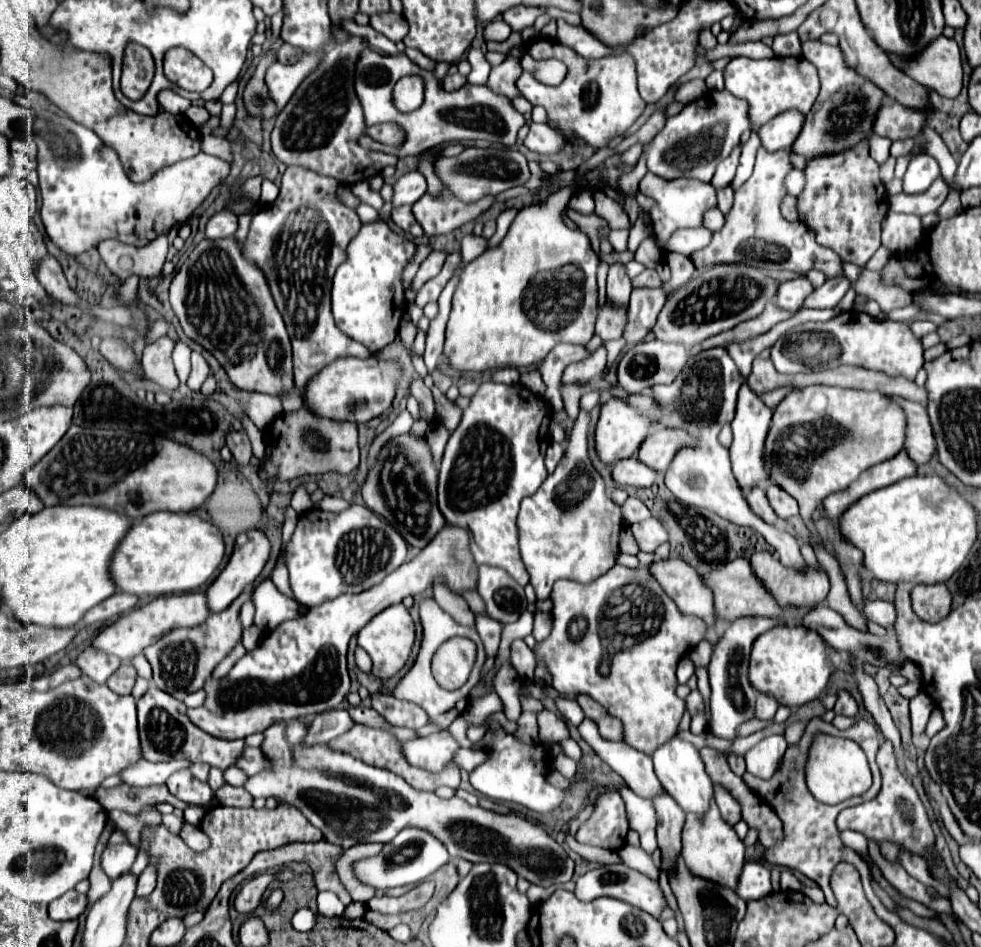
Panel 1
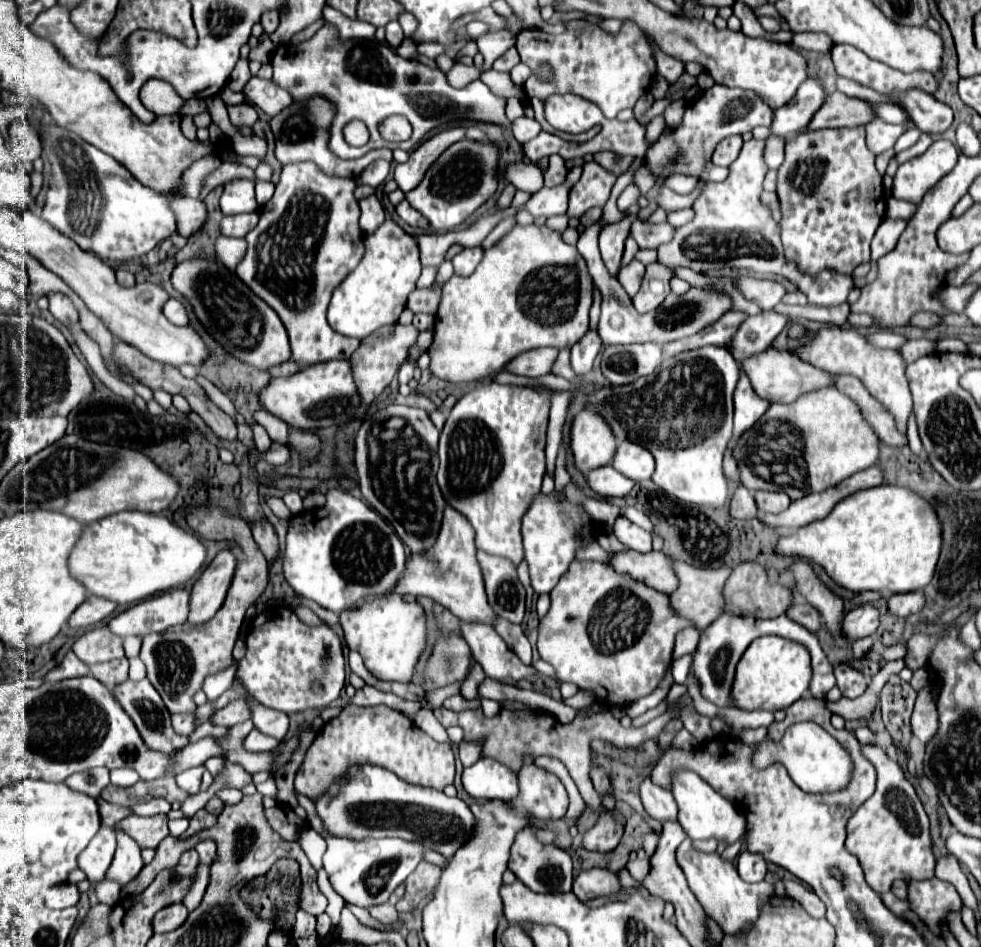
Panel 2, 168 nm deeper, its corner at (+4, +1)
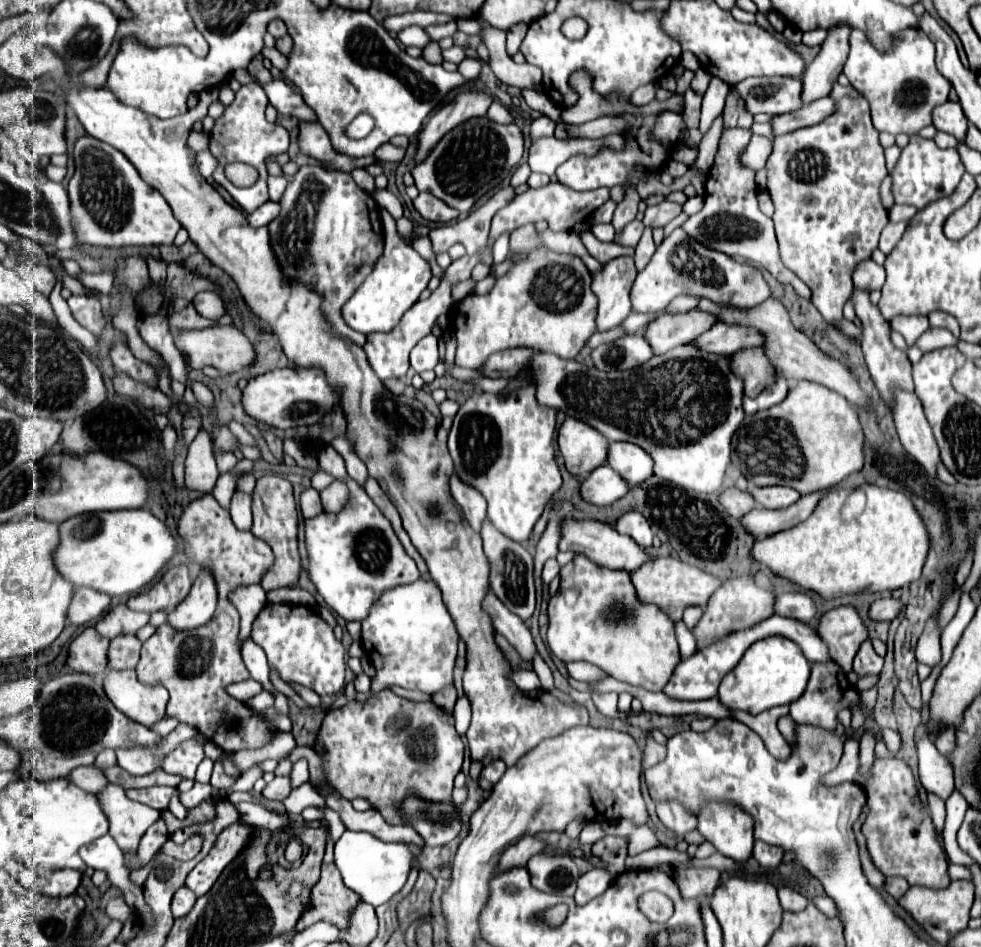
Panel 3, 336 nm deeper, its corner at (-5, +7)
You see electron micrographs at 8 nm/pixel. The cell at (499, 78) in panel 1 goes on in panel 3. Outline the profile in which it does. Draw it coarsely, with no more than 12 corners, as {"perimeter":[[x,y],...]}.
{"perimeter":[[514,24],[508,28],[506,52],[518,52],[528,24]]}

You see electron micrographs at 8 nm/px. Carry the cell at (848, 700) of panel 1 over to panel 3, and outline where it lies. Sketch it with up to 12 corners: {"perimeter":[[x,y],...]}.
{"perimeter":[[868,638],[854,656],[858,676],[878,674],[882,658]]}

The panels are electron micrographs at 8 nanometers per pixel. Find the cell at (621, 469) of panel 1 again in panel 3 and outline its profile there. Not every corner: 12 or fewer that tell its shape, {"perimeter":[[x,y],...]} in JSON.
{"perimeter":[[608,464],[580,484],[582,500],[608,506],[628,492],[628,484]]}

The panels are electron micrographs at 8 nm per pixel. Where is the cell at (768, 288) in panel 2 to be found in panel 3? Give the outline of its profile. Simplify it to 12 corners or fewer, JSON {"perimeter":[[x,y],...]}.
{"perimeter":[[676,228],[638,272],[632,310],[680,294],[752,308],[770,286],[752,266]]}

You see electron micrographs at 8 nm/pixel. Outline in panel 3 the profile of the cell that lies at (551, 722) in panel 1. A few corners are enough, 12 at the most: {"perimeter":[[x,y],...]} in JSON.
{"perimeter":[[440,588],[386,590],[362,620],[368,692],[452,682],[458,632]]}

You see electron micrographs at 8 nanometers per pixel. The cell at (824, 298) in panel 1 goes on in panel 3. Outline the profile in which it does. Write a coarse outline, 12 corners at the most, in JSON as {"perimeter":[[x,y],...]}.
{"perimeter":[[722,322],[706,330],[694,348],[730,356],[762,344],[758,330]]}

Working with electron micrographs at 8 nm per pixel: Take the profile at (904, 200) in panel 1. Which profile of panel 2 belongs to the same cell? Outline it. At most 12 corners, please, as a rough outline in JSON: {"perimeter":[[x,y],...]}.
{"perimeter":[[887,198],[887,216],[909,220],[917,204]]}

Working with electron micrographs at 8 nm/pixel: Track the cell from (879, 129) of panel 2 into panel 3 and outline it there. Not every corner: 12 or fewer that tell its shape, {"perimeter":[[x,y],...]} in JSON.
{"perimeter":[[920,28],[878,52],[852,30],[844,74],[878,132],[918,134],[952,88]]}

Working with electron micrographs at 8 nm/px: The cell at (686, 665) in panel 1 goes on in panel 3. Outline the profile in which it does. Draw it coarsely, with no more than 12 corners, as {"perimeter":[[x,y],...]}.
{"perimeter":[[682,620],[676,624],[676,640],[682,660],[694,654],[696,640]]}

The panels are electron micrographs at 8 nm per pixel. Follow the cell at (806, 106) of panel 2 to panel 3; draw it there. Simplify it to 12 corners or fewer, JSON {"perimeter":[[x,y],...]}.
{"perimeter":[[830,28],[804,72],[804,102],[828,96],[848,56],[850,28]]}

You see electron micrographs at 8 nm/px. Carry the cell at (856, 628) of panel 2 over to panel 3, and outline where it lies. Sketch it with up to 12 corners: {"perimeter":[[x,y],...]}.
{"perimeter":[[852,606],[832,608],[818,634],[844,672],[868,638]]}

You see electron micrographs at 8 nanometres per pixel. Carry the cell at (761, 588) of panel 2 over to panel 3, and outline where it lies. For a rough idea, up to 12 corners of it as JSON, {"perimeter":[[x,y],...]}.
{"perimeter":[[752,576],[726,580],[692,628],[696,652],[774,614]]}

